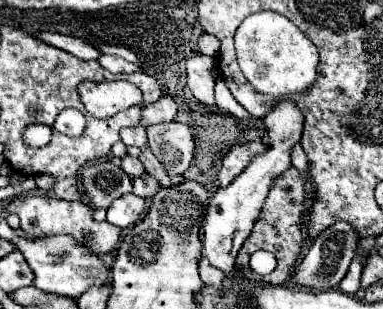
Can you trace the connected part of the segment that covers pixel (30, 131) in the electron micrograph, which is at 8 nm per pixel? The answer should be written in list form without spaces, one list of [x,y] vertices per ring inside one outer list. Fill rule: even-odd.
[[[30,124],[30,126],[26,126],[26,130],[22,134],[22,140],[24,140],[24,144],[28,144],[32,148],[40,148],[40,146],[46,146],[50,142],[50,136],[52,136],[50,126]]]

